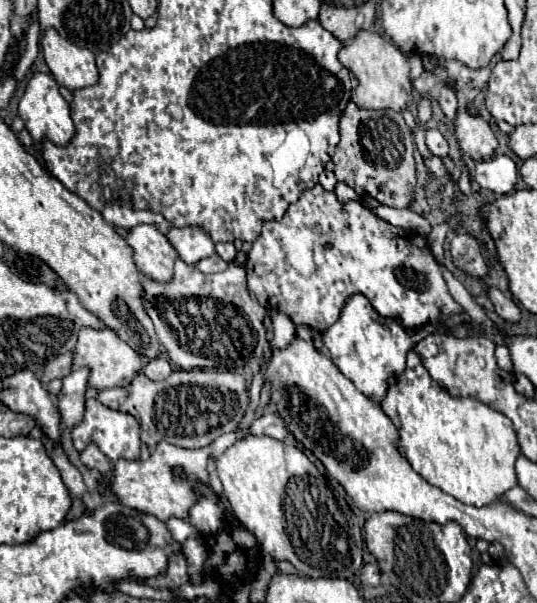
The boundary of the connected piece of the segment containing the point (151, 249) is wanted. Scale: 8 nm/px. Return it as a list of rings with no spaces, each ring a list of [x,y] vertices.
[[[139,224],[131,228],[127,244],[135,250],[135,264],[147,278],[153,278],[155,282],[169,282],[173,278],[177,252],[155,224]]]

